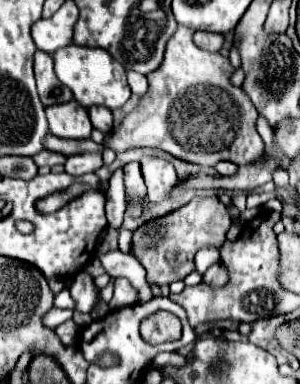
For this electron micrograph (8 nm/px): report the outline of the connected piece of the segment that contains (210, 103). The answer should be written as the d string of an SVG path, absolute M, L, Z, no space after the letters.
M178 26L166 46L162 66L148 76L148 94L142 96L140 106L122 120L118 130L106 134L102 142L104 148L116 154L132 148L158 148L198 166L214 166L220 160L242 166L264 154L264 142L256 132L258 112L244 90L230 84L234 72L230 60L194 46L192 34L194 30Z

